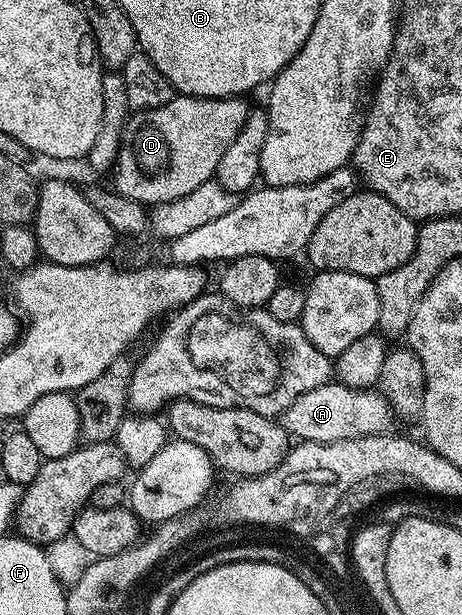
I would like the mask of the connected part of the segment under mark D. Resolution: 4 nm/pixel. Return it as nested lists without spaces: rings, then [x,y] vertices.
[[[178,94],[166,104],[138,110],[127,116],[126,125],[122,131],[118,161],[114,163],[112,169],[113,191],[124,198],[147,206],[155,206],[170,203],[174,199],[182,199],[198,186],[213,181],[220,166],[220,158],[224,158],[224,150],[232,146],[232,138],[240,134],[244,122],[250,117],[252,108],[251,105],[246,105],[246,102],[240,96],[200,98]]]

